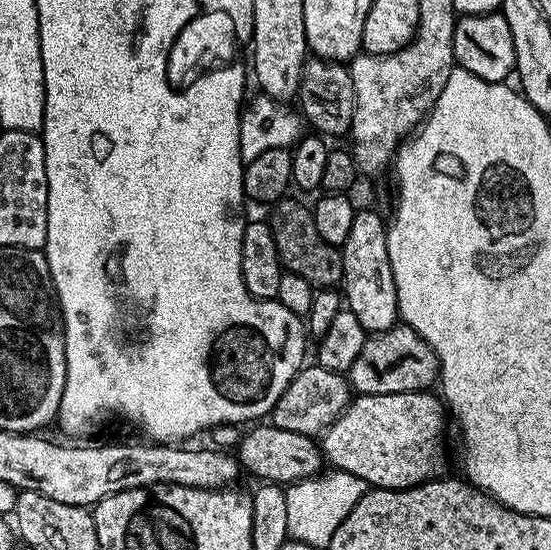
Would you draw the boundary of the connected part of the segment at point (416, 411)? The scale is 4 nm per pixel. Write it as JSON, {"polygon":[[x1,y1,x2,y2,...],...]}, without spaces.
{"polygon":[[429,391,357,395,350,398,345,412,325,428,320,436,319,446,324,462,330,468,351,473,370,488,406,491,408,487,418,487,420,483,427,483,446,474,445,459,441,456,441,434,445,431,445,419,447,423,444,402]]}

